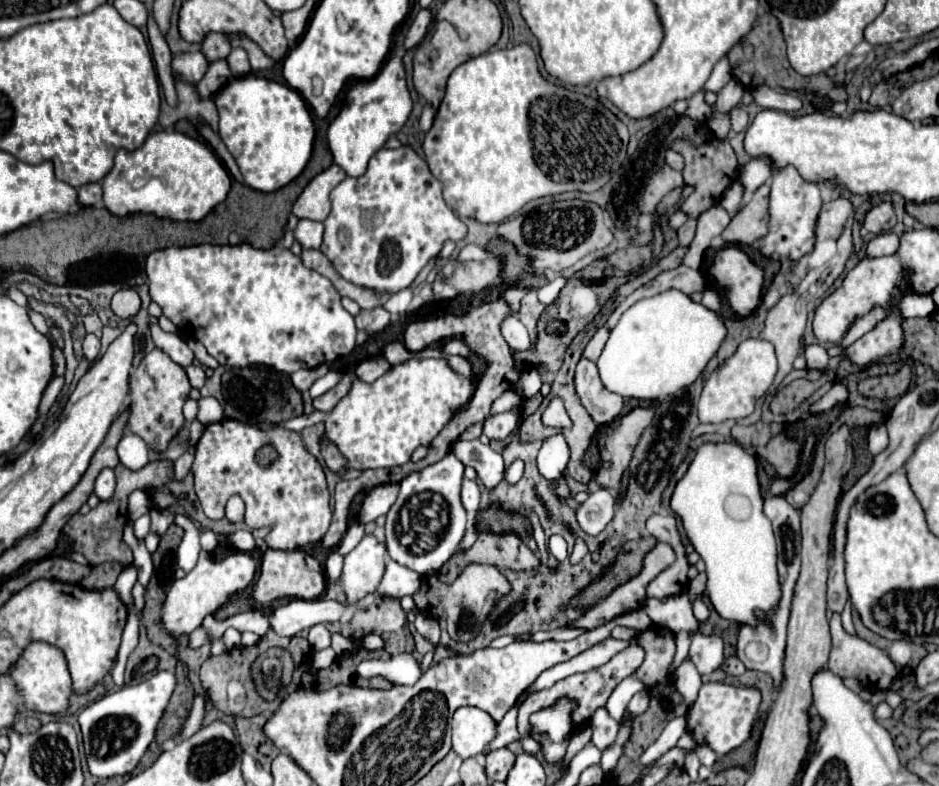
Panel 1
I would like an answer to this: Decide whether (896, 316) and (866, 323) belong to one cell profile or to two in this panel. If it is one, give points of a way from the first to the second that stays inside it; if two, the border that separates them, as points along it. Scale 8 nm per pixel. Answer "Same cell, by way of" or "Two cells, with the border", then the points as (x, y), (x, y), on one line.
Two cells, with the border (846, 349), (852, 346), (855, 340), (870, 332), (878, 324), (878, 321), (881, 321), (882, 317), (888, 314), (889, 308)

